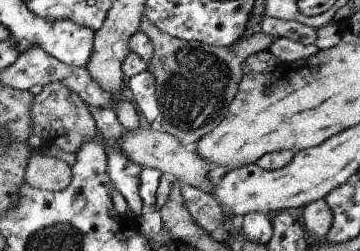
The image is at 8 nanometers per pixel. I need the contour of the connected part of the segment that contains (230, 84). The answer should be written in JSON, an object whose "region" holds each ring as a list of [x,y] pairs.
{"region":[[[145,16],[141,28],[153,44],[153,58],[149,60],[148,72],[155,80],[158,111],[162,131],[177,138],[183,146],[192,147],[223,121],[243,79],[243,64],[247,58],[269,50],[278,39],[264,33],[243,37],[232,46],[215,47],[195,41],[173,38],[159,31]]]}

